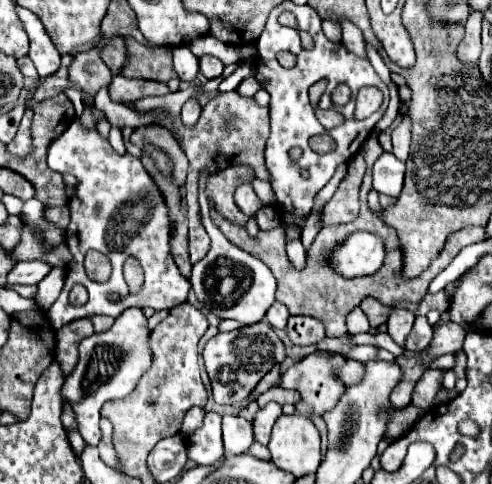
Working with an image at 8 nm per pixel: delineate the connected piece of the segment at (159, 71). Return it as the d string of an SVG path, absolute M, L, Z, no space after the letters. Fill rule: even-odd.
M124 37L128 59L126 67L120 71L124 77L132 79L150 79L168 83L176 77L172 71L172 49L170 47L146 47L136 43L132 37Z

